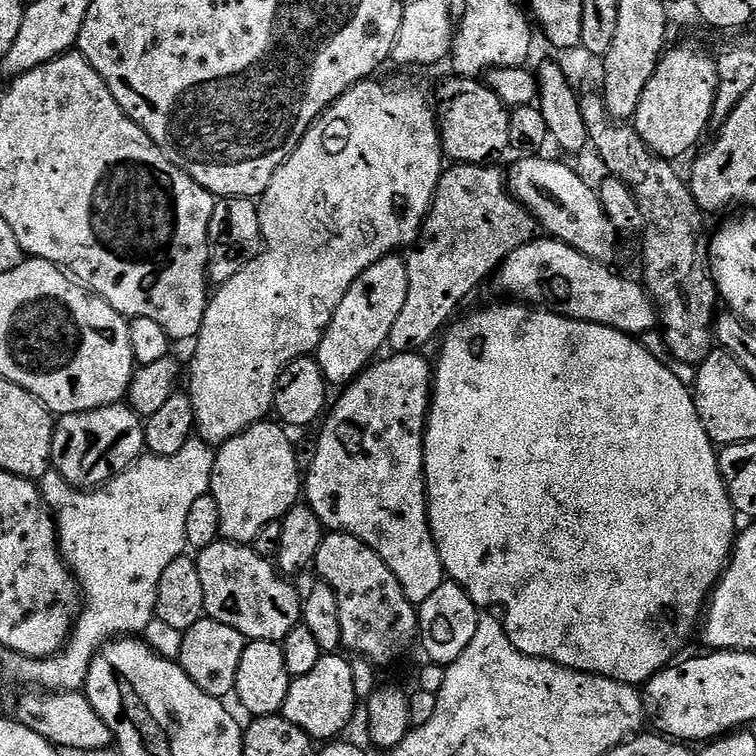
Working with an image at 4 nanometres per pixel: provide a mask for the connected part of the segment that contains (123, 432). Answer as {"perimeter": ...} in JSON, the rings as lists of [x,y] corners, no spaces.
{"perimeter":[[[124,402],[59,417],[52,430],[51,467],[67,484],[81,490],[107,484],[145,452],[144,420]]]}

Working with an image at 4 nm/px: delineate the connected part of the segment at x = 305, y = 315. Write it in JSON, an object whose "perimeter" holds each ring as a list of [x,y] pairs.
{"perimeter":[[[376,79],[361,80],[353,88],[346,89],[329,108],[323,109],[320,119],[308,129],[300,145],[288,155],[288,160],[270,178],[270,186],[265,190],[264,195],[259,197],[260,229],[264,239],[260,255],[255,256],[241,272],[234,274],[234,278],[219,285],[211,293],[208,309],[202,318],[202,330],[194,341],[196,353],[192,356],[192,388],[190,387],[196,415],[195,431],[199,439],[209,446],[219,446],[224,441],[237,436],[251,424],[259,424],[265,419],[274,408],[278,374],[292,360],[315,353],[342,298],[346,298],[346,290],[350,290],[353,282],[366,269],[374,266],[374,262],[407,249],[416,243],[416,238],[420,235],[420,227],[428,217],[441,171],[446,164],[446,157],[440,147],[440,126],[436,118],[436,108],[429,93],[427,96],[412,80]]]}

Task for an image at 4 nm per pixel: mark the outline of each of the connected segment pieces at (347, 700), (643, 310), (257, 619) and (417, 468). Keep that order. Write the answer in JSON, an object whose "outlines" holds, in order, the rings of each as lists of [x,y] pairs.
{"outlines":[[[[340,654],[321,655],[318,666],[314,666],[310,674],[295,677],[288,687],[282,714],[316,742],[335,741],[356,712],[358,698],[354,694],[352,665],[342,657]]],[[[537,238],[531,240],[526,246],[518,246],[518,250],[514,250],[514,254],[510,254],[500,265],[499,276],[500,288],[512,295],[509,297],[529,306],[554,306],[557,314],[568,316],[571,320],[601,324],[624,332],[633,338],[643,337],[643,332],[650,331],[652,327],[655,329],[658,324],[656,307],[652,304],[643,283],[635,280],[635,284],[632,280],[623,280],[618,273],[611,272],[601,261],[591,260],[578,250],[574,250],[569,244],[563,244],[561,240]]],[[[221,538],[199,549],[195,562],[198,579],[202,581],[205,617],[222,622],[222,626],[234,626],[245,641],[282,642],[286,634],[301,623],[301,589],[296,589],[281,575],[269,557],[260,556],[252,546],[233,544]]],[[[401,352],[389,355],[389,357],[389,360],[377,359],[371,366],[365,368],[351,384],[343,389],[344,397],[337,402],[336,409],[334,409],[334,404],[331,411],[327,413],[323,421],[324,429],[320,432],[320,441],[316,444],[316,453],[312,456],[312,472],[305,471],[302,476],[302,496],[308,508],[314,510],[314,514],[324,524],[325,529],[345,532],[358,538],[366,546],[370,546],[370,550],[374,550],[374,554],[378,554],[378,558],[386,562],[394,578],[398,578],[409,602],[419,606],[422,602],[426,602],[426,598],[430,598],[430,594],[434,594],[434,590],[438,590],[438,586],[446,583],[442,558],[438,554],[438,548],[428,525],[428,493],[424,487],[424,425],[428,420],[428,406],[432,398],[434,368],[429,361],[427,364],[423,360],[423,355],[415,352]]]]}

